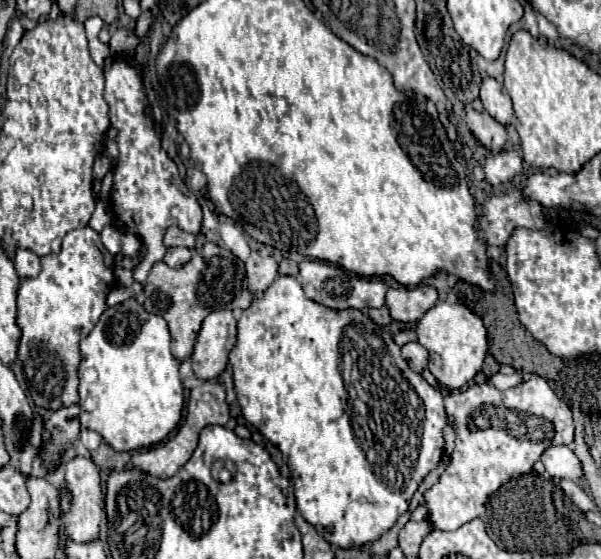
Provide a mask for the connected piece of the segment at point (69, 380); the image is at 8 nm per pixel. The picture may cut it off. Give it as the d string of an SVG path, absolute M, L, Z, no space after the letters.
M90 226L80 230L72 230L66 234L62 242L62 250L58 254L48 254L42 258L42 270L34 278L22 278L18 286L18 326L22 330L18 358L24 366L28 392L34 398L38 408L64 408L70 404L78 404L78 364L80 350L78 342L92 332L98 324L102 312L106 310L106 294L116 286L114 267L110 263L110 253L102 248L100 234Z

